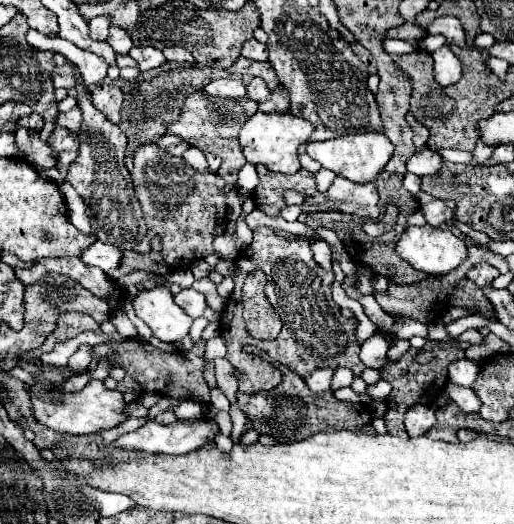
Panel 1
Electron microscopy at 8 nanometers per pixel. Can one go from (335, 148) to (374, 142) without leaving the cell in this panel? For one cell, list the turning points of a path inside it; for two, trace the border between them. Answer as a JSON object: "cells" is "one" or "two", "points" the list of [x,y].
{"cells":"one","points":[[354,147]]}

